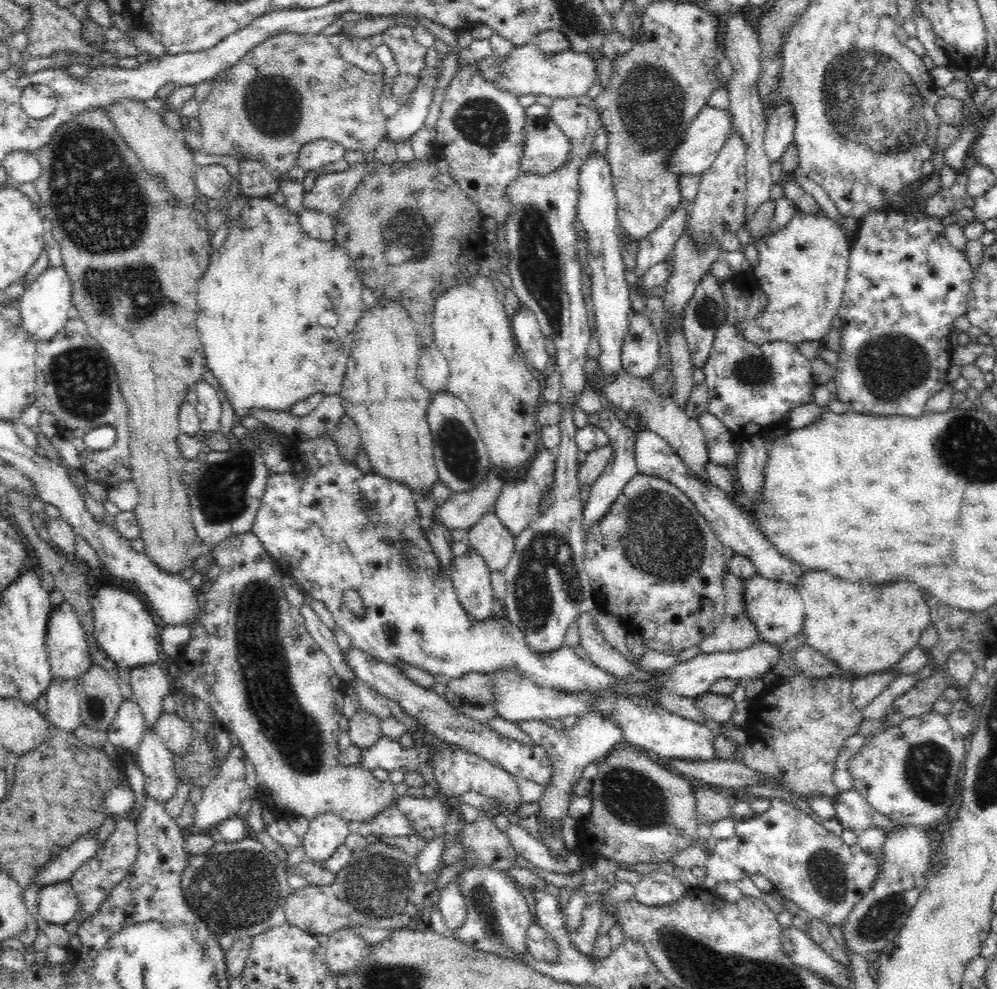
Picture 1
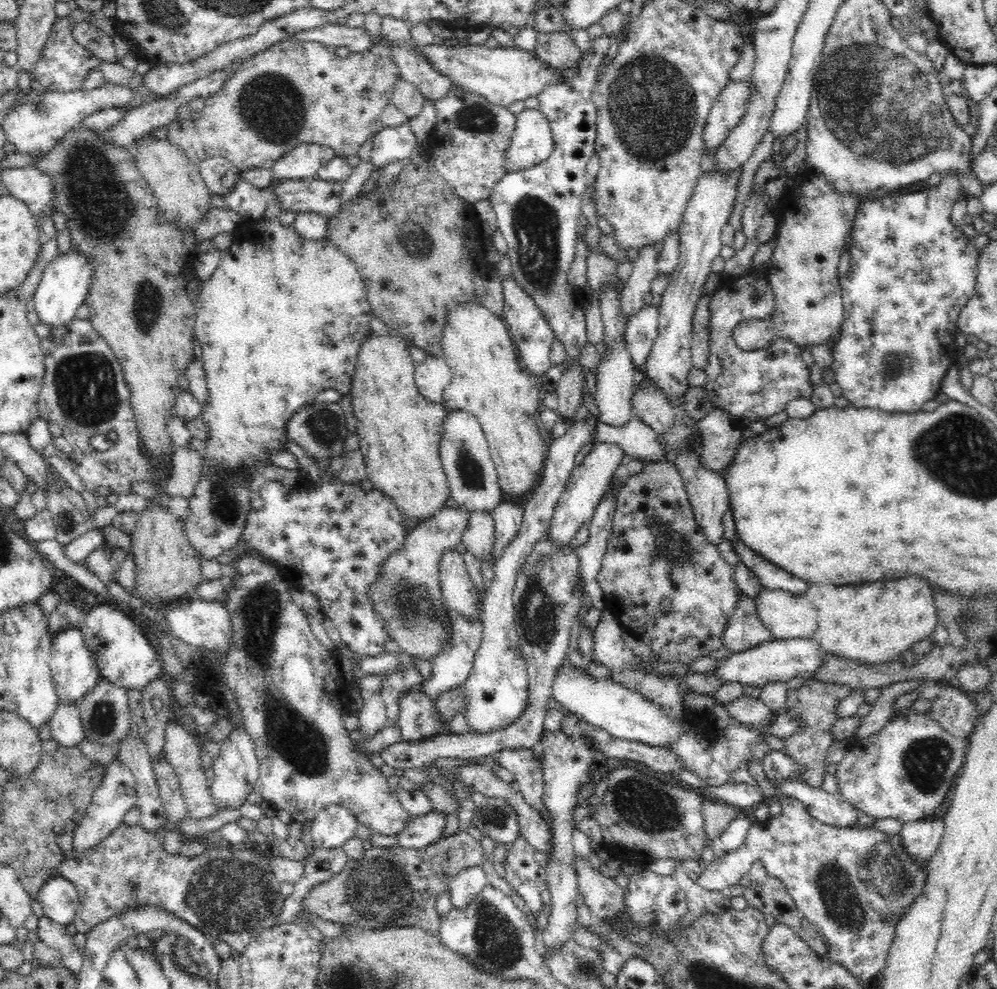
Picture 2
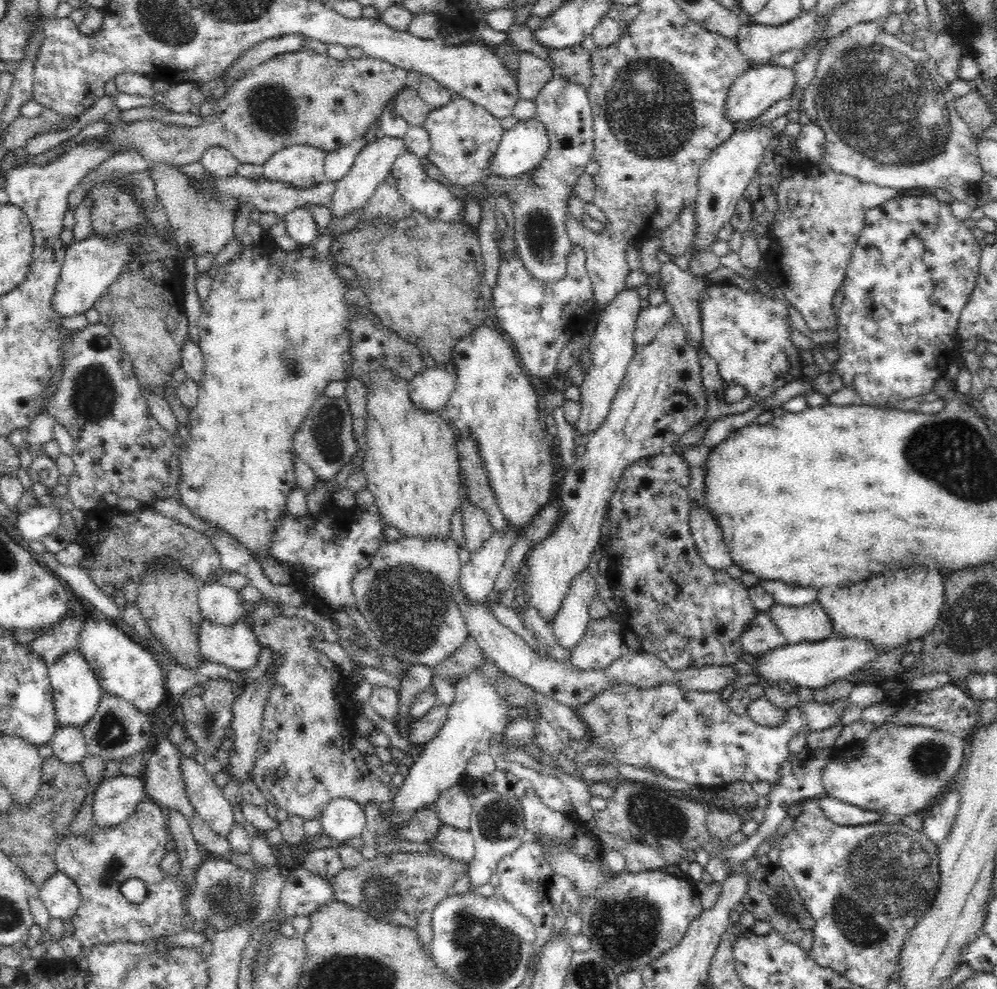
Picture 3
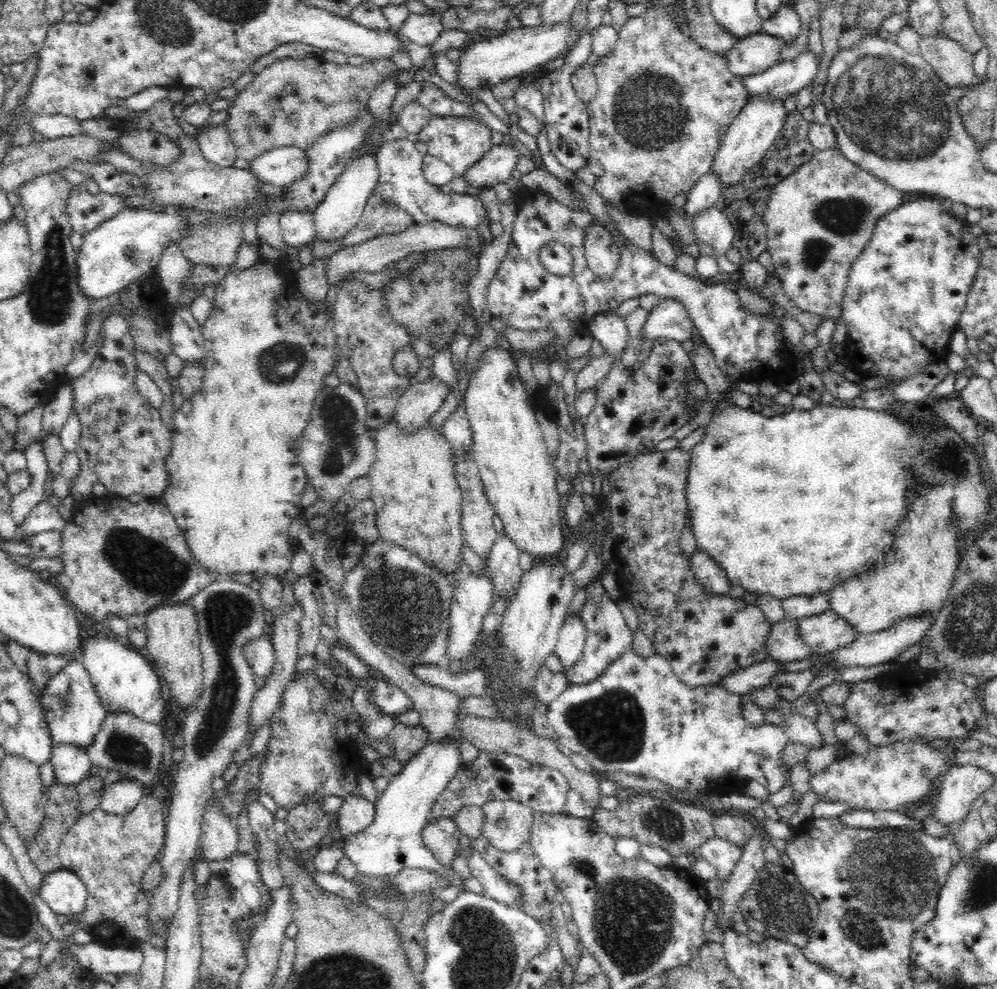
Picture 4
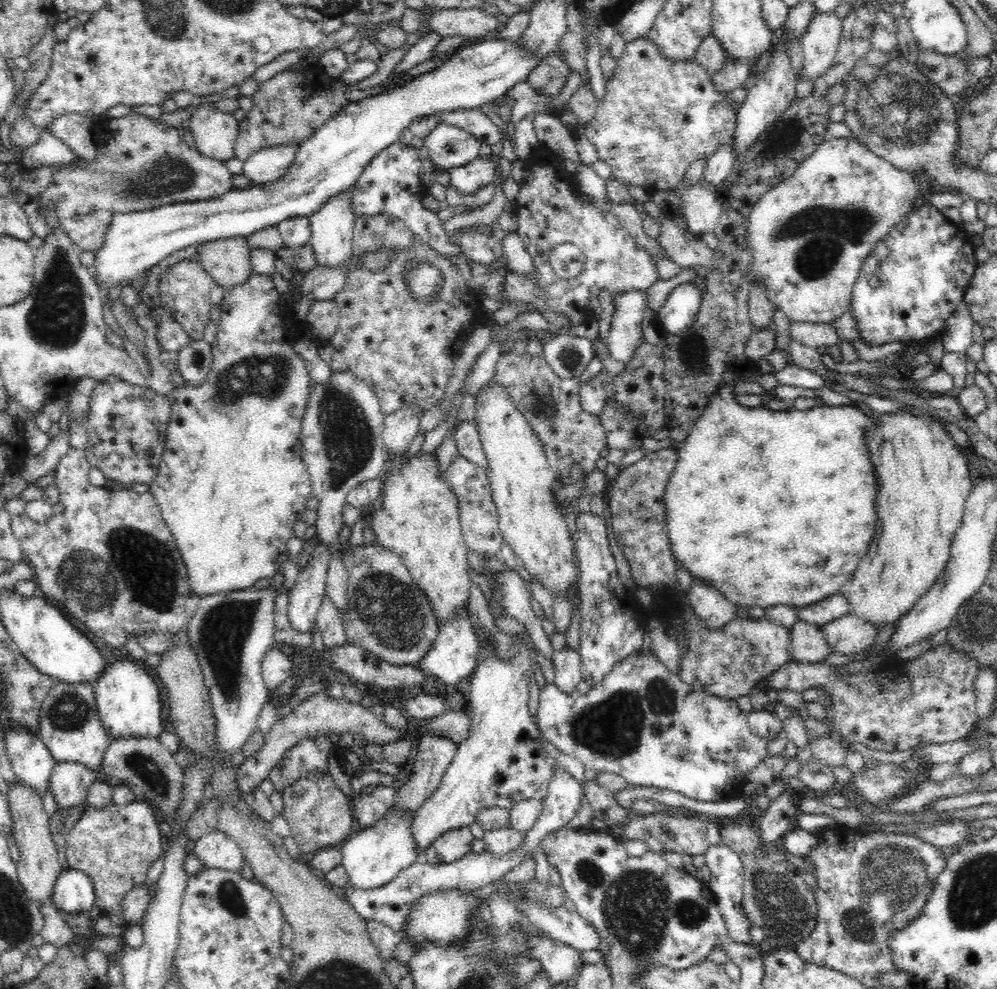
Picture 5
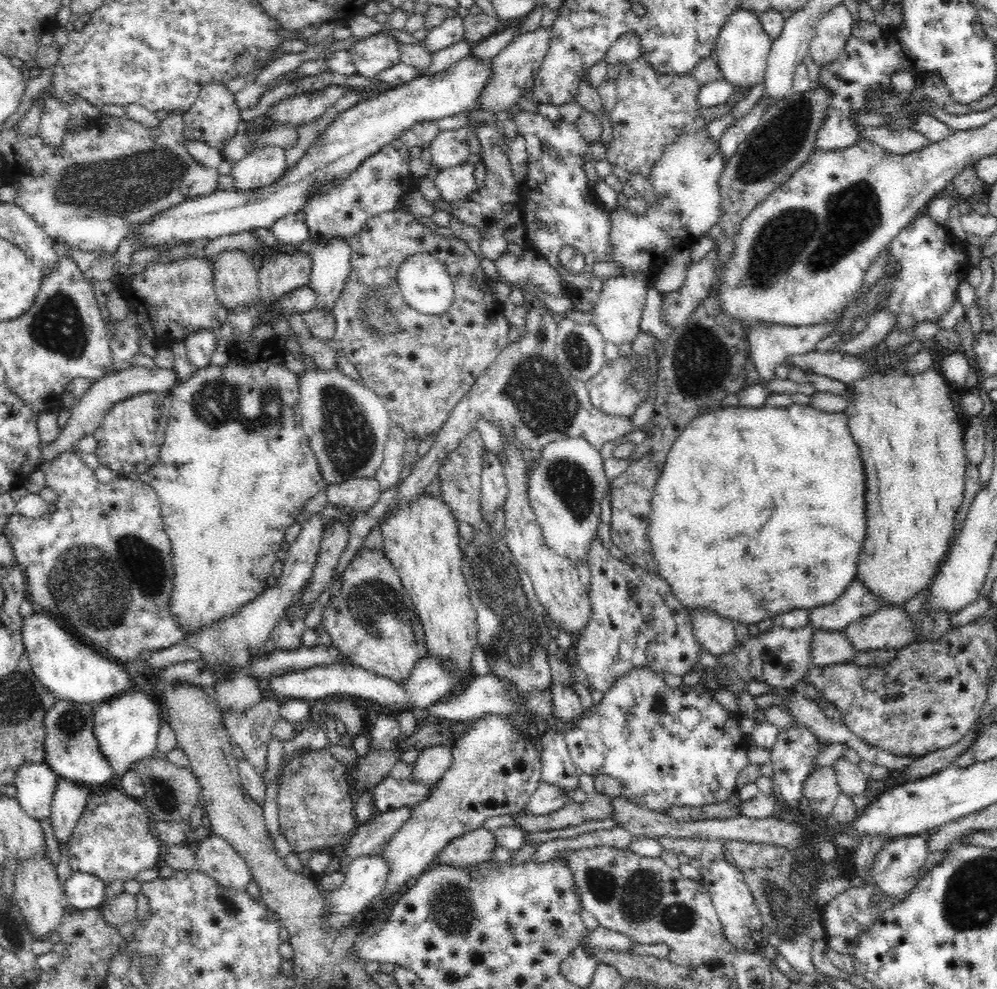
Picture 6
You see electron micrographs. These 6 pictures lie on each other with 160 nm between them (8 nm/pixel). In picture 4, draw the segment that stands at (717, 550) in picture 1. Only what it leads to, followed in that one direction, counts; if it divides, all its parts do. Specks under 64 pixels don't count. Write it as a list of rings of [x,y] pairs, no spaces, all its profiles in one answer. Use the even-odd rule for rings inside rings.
[[[681,449],[652,451],[636,456],[610,474],[611,530],[614,534],[614,560],[618,562],[617,582],[624,590],[624,598],[632,604],[638,626],[652,643],[655,653],[668,660],[674,675],[687,686],[720,686],[720,681],[736,670],[764,662],[767,639],[772,622],[756,604],[730,595],[714,595],[704,591],[692,572],[690,559],[678,546],[680,534],[686,523],[686,482],[690,452]]]

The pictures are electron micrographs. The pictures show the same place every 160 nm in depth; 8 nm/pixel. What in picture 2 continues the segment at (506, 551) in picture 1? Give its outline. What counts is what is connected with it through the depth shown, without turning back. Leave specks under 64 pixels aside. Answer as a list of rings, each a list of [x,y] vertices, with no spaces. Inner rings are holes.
[[[474,512],[468,516],[468,524],[461,536],[461,542],[481,562],[489,562],[494,546],[495,524],[488,512]]]

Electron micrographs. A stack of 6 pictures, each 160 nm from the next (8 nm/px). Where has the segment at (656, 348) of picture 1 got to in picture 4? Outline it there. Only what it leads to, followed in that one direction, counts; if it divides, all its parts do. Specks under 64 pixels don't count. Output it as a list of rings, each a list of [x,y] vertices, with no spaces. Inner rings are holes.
[[[664,298],[649,312],[641,336],[647,342],[670,339],[684,343],[695,333],[696,327],[684,305],[679,300]]]

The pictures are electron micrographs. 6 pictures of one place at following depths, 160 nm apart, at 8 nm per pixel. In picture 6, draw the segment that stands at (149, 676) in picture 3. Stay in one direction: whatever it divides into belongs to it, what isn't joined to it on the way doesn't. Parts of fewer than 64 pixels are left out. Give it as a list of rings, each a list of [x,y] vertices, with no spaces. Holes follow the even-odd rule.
[[[134,688],[112,698],[110,702],[100,702],[100,706],[94,706],[95,736],[102,756],[106,757],[114,774],[122,776],[136,761],[155,754],[157,737],[165,716],[154,699],[140,688]]]

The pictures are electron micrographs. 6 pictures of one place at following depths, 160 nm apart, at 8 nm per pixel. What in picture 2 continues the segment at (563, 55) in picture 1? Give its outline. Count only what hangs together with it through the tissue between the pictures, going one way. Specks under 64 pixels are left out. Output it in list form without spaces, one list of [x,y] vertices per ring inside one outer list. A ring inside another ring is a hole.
[[[433,42],[426,46],[414,44],[414,49],[420,51],[440,75],[452,79],[452,86],[460,86],[460,89],[478,94],[494,105],[509,107],[517,100],[537,97],[550,84],[565,81],[560,76],[562,69],[548,65],[535,51],[519,47],[488,48],[483,44],[459,46],[456,43],[452,46],[444,42]]]

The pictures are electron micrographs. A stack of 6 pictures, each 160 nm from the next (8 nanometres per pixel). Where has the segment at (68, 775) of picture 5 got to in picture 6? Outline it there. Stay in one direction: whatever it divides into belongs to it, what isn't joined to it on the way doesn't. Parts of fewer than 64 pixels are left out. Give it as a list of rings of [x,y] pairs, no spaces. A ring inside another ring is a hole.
[[[59,777],[55,791],[49,818],[58,846],[68,848],[69,838],[86,809],[92,790]]]

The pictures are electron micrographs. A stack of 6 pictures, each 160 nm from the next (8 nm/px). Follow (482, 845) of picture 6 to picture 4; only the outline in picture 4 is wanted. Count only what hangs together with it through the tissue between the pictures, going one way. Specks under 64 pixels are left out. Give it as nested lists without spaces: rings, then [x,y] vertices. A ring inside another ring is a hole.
[[[432,817],[422,831],[422,838],[428,850],[442,865],[450,865],[458,850],[458,840],[462,833],[453,819]]]

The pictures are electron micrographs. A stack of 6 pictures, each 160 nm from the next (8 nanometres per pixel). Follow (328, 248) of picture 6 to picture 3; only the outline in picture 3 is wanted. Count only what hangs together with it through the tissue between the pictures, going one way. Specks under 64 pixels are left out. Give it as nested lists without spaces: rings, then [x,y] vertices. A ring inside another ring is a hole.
[[[384,136],[377,139],[372,138],[371,142],[358,153],[352,168],[348,170],[348,174],[341,180],[334,182],[335,194],[332,200],[332,205],[328,208],[334,219],[342,219],[360,208],[364,208],[372,194],[380,183],[385,181],[388,177],[392,164],[402,152],[406,150],[404,139],[392,136]]]

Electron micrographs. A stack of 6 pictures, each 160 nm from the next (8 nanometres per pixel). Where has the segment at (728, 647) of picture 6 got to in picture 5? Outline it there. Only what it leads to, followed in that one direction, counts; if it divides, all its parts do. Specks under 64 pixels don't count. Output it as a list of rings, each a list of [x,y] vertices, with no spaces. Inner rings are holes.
[[[694,579],[688,592],[688,600],[696,616],[708,629],[722,628],[732,618],[738,617],[737,608],[724,594],[716,592],[710,582]]]

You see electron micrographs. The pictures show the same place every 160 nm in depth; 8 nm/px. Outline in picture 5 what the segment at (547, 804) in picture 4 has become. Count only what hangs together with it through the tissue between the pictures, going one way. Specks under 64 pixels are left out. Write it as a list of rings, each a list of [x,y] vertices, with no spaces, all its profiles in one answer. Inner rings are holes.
[[[522,634],[520,639],[514,638],[510,644],[512,658],[508,662],[499,660],[494,650],[484,650],[480,662],[474,672],[470,686],[471,734],[468,739],[458,744],[456,754],[446,769],[444,776],[435,792],[425,804],[416,810],[412,822],[412,839],[418,845],[418,851],[423,852],[449,830],[470,826],[475,822],[480,810],[488,808],[510,809],[518,802],[536,799],[545,801],[549,794],[548,784],[556,768],[556,759],[542,746],[542,734],[538,722],[530,714],[530,683],[535,676],[534,668],[537,661],[542,661],[542,653],[536,647],[530,635]]]

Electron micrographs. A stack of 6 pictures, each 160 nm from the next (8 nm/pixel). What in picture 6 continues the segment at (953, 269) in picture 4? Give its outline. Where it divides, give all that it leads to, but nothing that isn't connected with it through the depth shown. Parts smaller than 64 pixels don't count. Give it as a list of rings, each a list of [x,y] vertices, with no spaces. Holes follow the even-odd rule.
[[[919,215],[911,224],[908,224],[893,238],[887,247],[890,251],[890,260],[896,262],[896,271],[892,274],[884,274],[890,284],[890,292],[887,296],[884,311],[894,312],[896,324],[894,330],[912,330],[914,326],[922,322],[938,323],[942,315],[945,315],[957,299],[957,290],[960,282],[966,280],[966,274],[970,267],[970,260],[966,255],[965,242],[959,240],[945,226],[939,226],[930,216]]]

